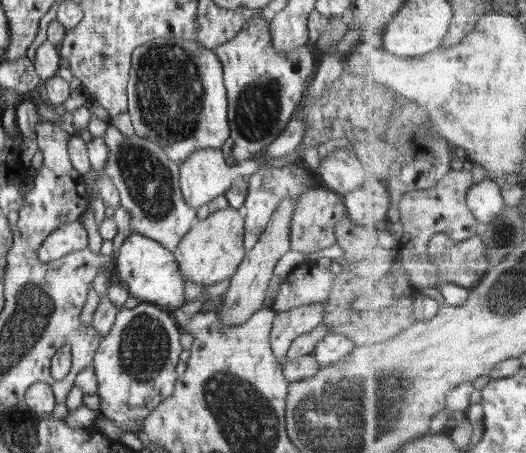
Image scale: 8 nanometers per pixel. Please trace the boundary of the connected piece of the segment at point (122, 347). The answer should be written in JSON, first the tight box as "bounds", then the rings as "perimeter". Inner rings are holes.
{"bounds":[92,303,182,432],"perimeter":[[[152,303],[139,304],[131,309],[122,309],[117,312],[115,322],[107,335],[102,338],[94,355],[92,365],[97,378],[97,396],[100,404],[97,409],[97,419],[102,417],[116,422],[123,430],[135,432],[137,428],[144,426],[144,419],[171,396],[176,379],[178,378],[176,366],[182,353],[180,343],[181,328],[170,311],[153,305]]]}

